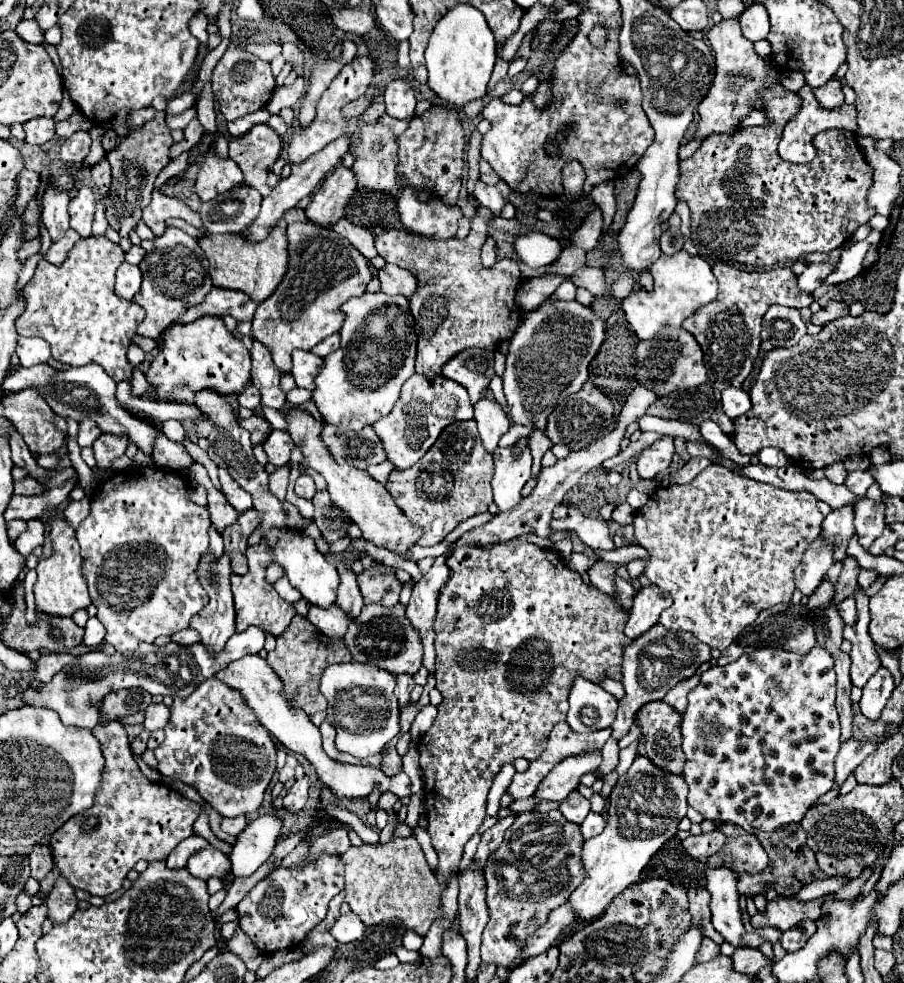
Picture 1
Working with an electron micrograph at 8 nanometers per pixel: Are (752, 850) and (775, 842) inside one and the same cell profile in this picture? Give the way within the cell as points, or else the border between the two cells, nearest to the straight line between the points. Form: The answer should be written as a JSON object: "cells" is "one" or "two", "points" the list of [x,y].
{"cells":"two","points":[[738,875],[743,872],[761,873],[768,866],[769,857],[765,850],[765,847],[760,843],[760,841],[758,841],[758,838],[753,833]]}

